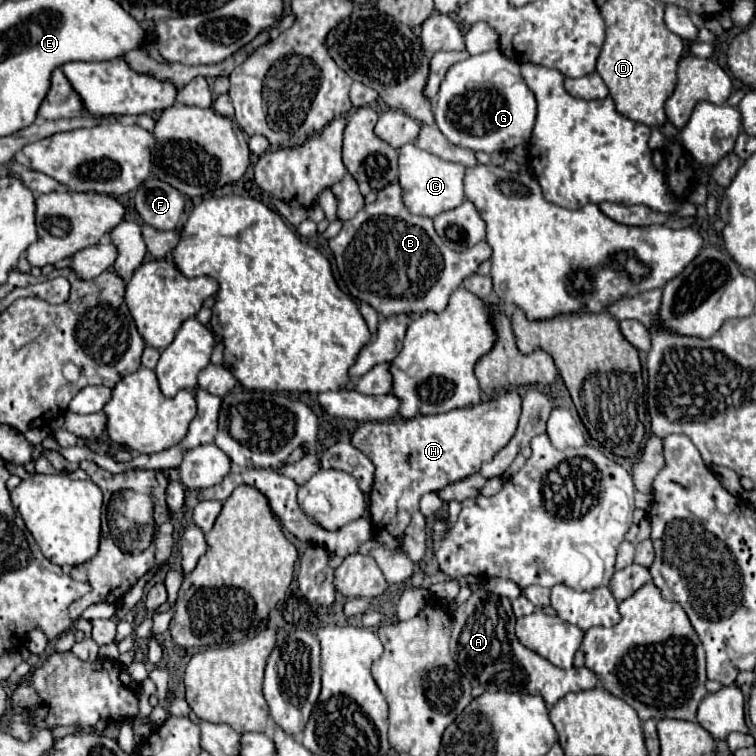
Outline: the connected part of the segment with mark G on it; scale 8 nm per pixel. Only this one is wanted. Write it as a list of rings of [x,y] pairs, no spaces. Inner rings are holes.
[[[496,49],[472,55],[466,61],[460,61],[450,67],[440,85],[434,115],[438,129],[450,143],[458,147],[484,153],[510,151],[516,145],[530,141],[536,119],[536,99],[520,75],[518,63],[504,57]],[[502,71],[514,75],[516,81],[506,83],[506,87],[496,87],[494,77]]]

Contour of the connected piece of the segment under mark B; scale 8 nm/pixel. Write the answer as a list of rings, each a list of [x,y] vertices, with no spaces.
[[[398,183],[386,185],[376,193],[376,201],[364,205],[354,219],[342,223],[342,231],[328,241],[336,267],[350,295],[374,305],[380,317],[412,313],[418,317],[430,311],[444,311],[448,297],[462,281],[476,273],[478,265],[490,259],[490,245],[480,241],[468,251],[452,251],[436,235],[430,217],[412,215],[402,203]]]

